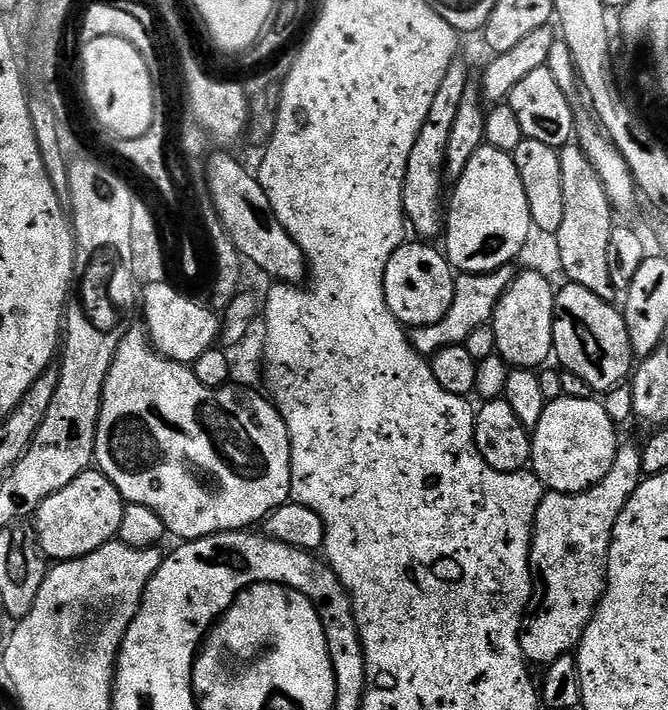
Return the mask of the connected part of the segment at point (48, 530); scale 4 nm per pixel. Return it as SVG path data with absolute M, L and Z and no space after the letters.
M89 470L78 474L70 486L62 486L58 494L50 494L50 498L38 506L34 531L41 552L49 561L59 562L77 560L106 546L120 535L125 503L124 495L103 472Z

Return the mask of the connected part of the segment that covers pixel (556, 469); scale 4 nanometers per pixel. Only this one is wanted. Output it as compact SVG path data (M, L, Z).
M562 395L547 401L542 418L538 418L538 426L531 433L531 471L544 483L545 489L565 494L586 492L606 478L616 457L616 432L617 424L606 414L599 399Z

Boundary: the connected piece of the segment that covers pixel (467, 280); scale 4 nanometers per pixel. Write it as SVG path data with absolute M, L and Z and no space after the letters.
M507 267L500 268L496 272L457 275L454 302L450 306L446 318L442 318L425 328L411 329L410 339L412 345L420 351L420 355L430 358L446 346L467 345L470 334L474 334L474 330L485 327L491 321L502 294L514 279L514 272L512 271L511 267Z

